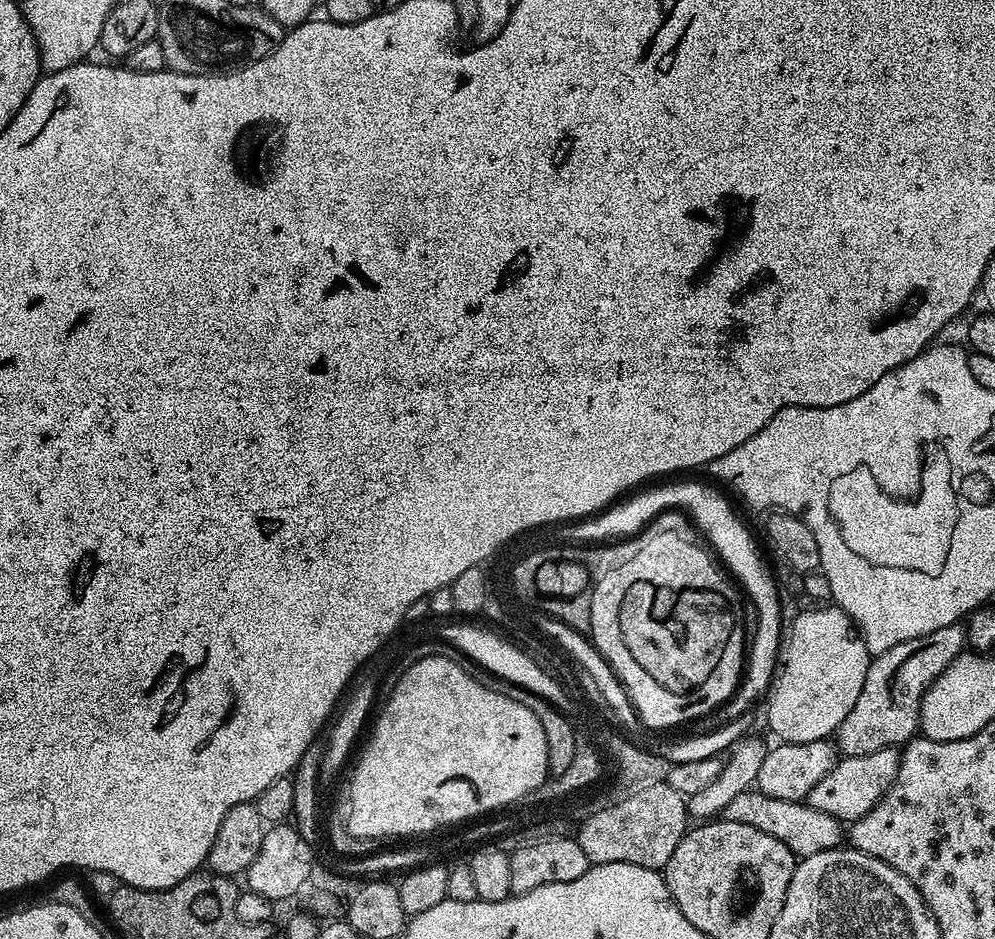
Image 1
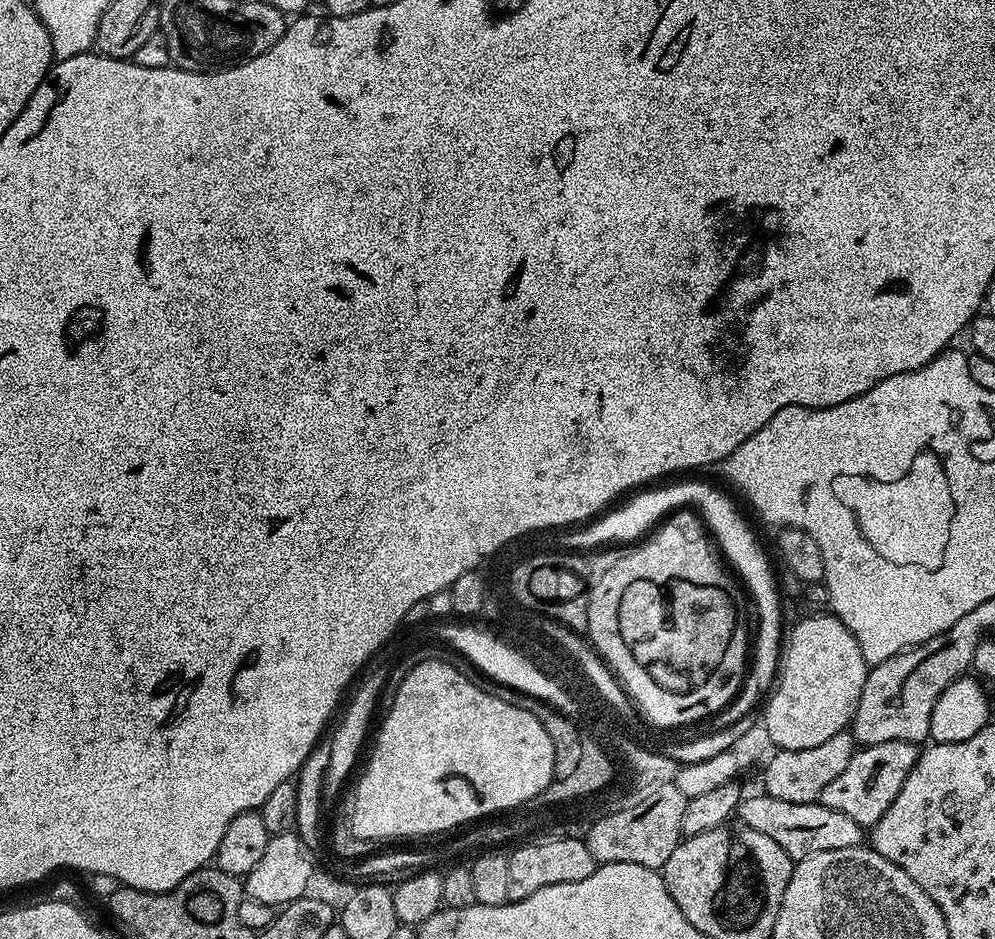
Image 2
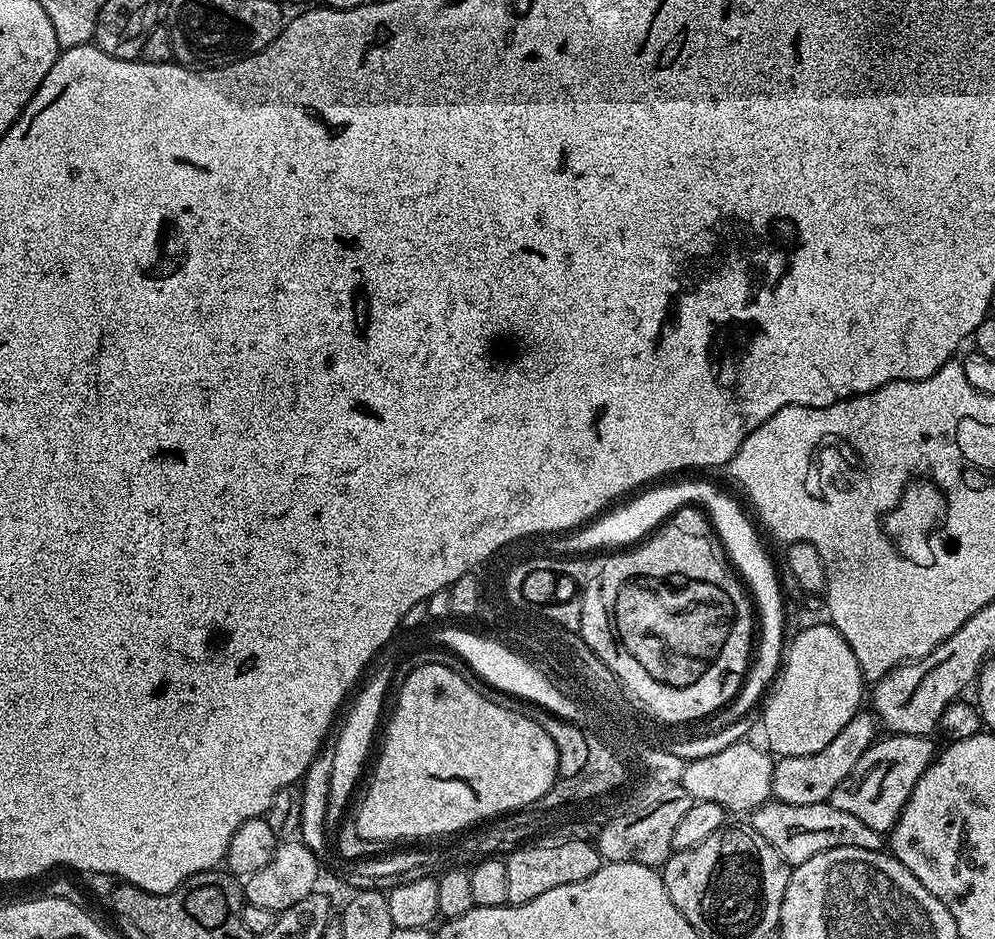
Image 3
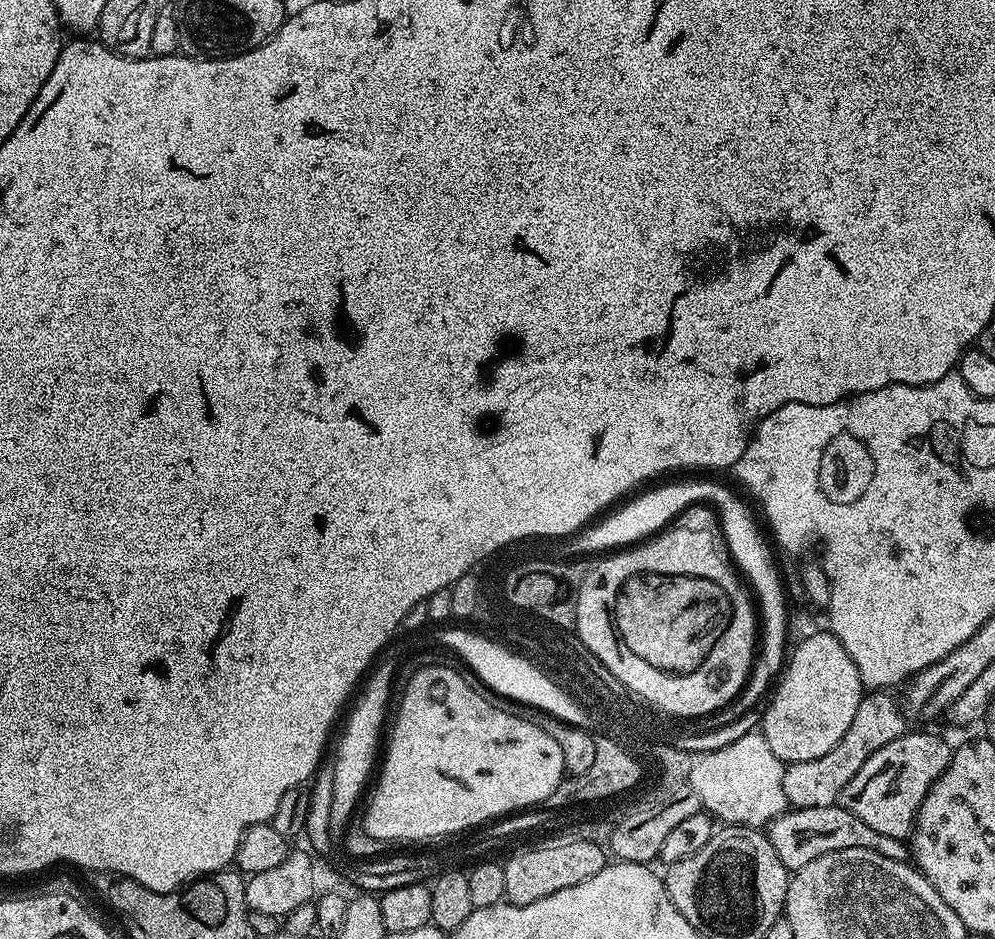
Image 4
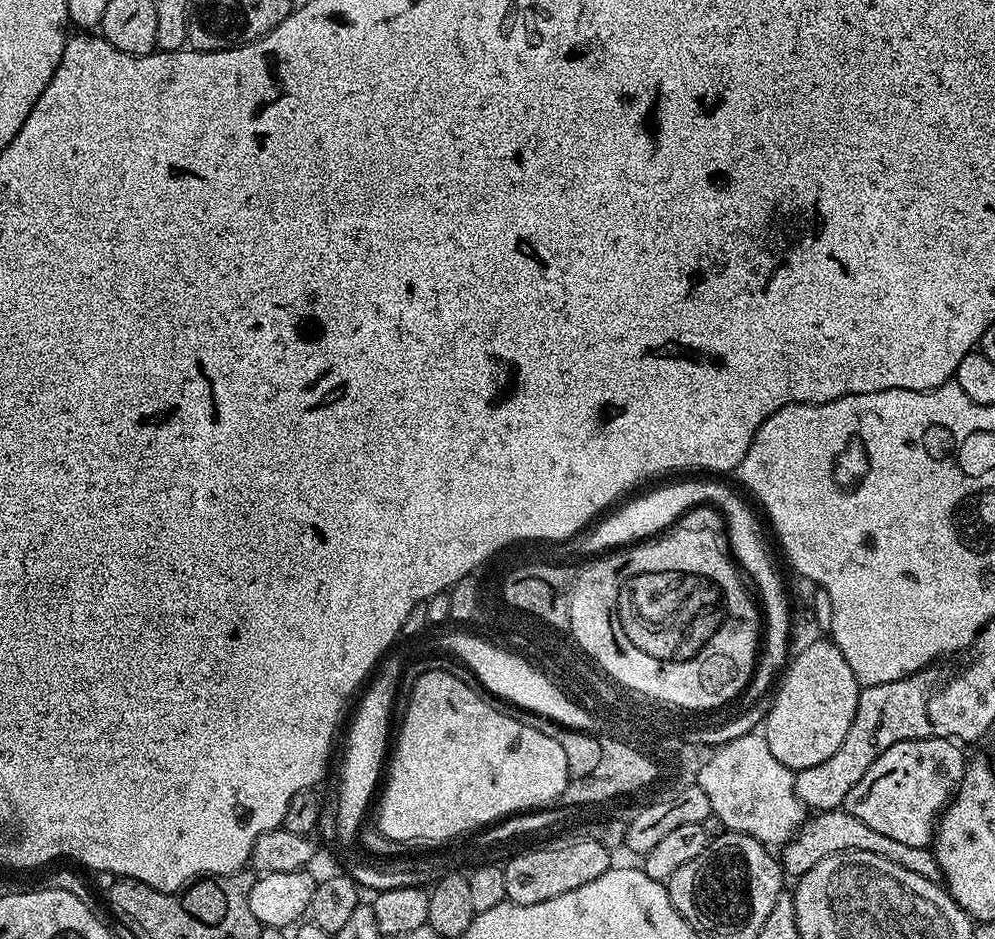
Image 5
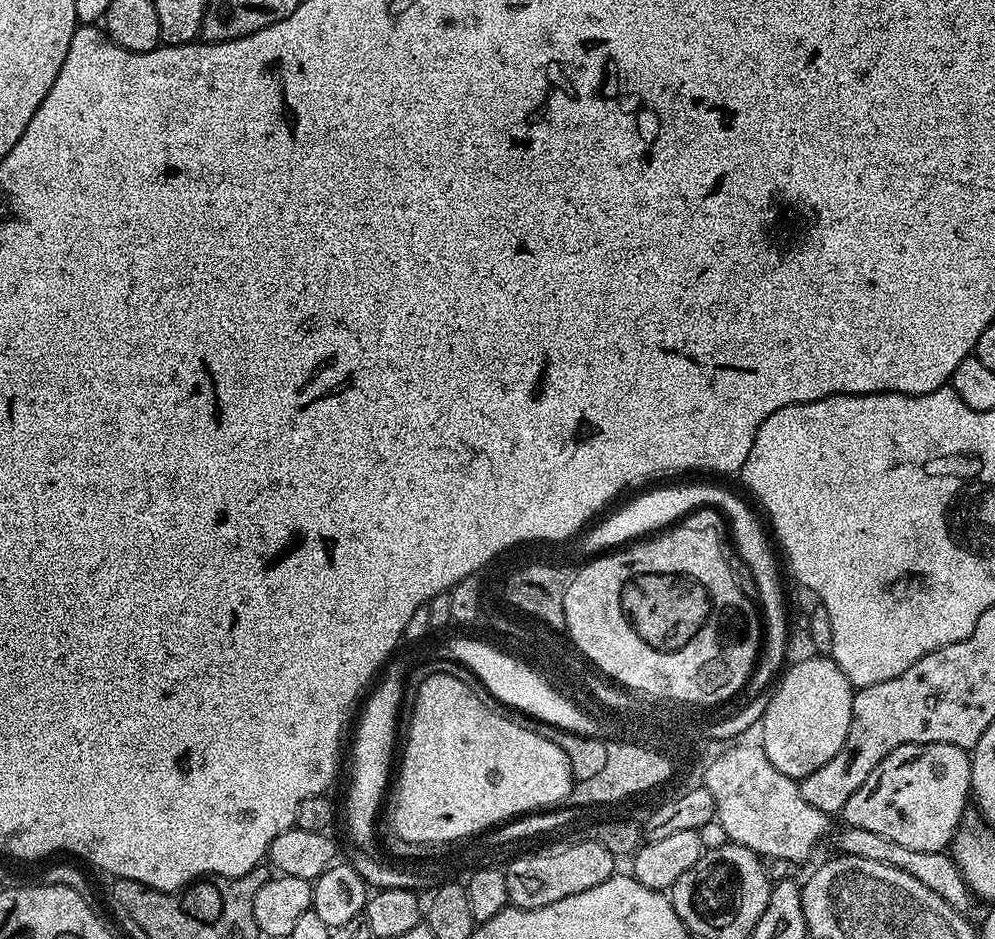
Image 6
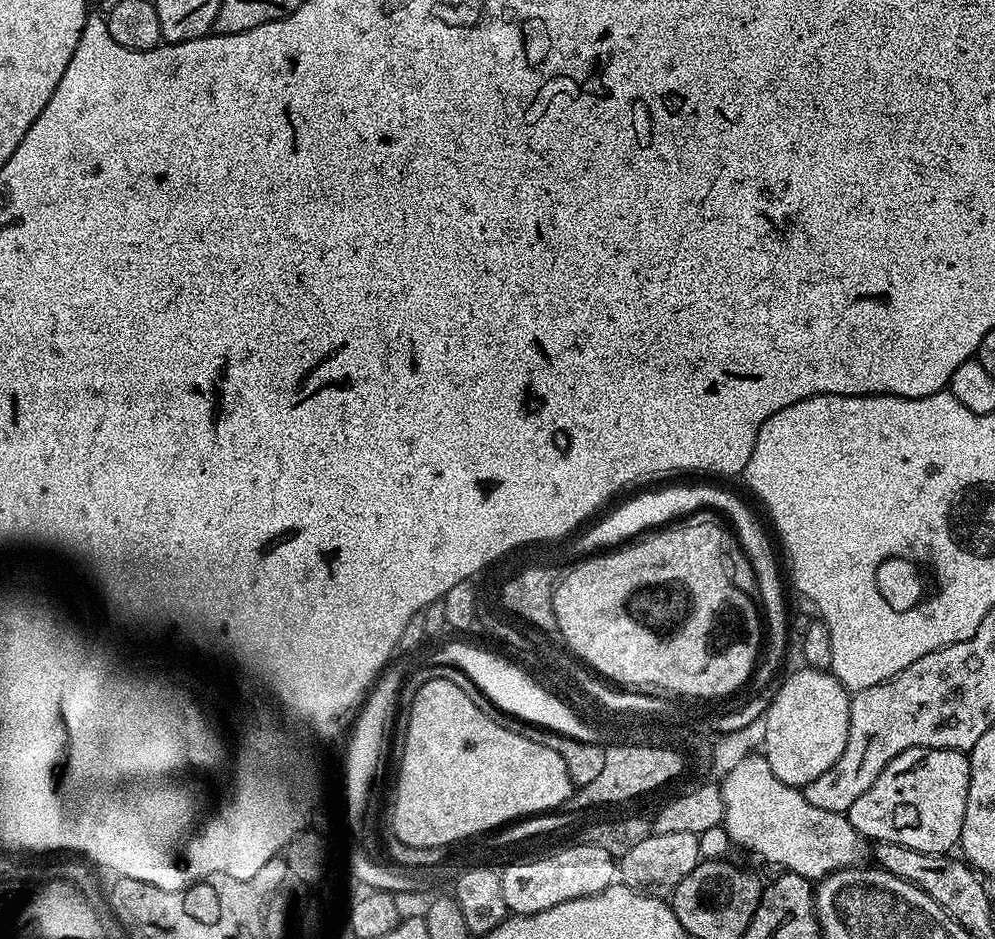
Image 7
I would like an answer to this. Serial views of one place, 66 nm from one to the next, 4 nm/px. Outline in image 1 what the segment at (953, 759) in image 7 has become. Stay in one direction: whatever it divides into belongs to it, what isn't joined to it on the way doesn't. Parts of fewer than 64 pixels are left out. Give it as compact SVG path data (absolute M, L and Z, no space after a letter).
M892 746L874 750L874 754L844 756L837 759L830 774L826 774L826 778L822 778L822 782L810 790L806 802L814 810L822 810L822 814L830 814L835 820L860 820L867 812L874 810L876 803L888 793L898 774L899 765L900 752Z

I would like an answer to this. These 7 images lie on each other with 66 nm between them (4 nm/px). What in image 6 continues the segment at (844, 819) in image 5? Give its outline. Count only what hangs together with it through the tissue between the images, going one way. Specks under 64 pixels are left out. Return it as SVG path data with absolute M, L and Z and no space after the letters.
M845 827L843 831L839 848L843 855L874 858L874 862L886 862L898 870L906 870L910 878L918 878L922 886L930 886L930 890L934 890L934 894L938 894L938 898L947 902L955 912L971 913L973 894L964 881L964 875L960 873L960 867L947 851L906 850L906 846L898 846L898 842L890 842L890 838L882 838L882 834L874 834L870 830Z

